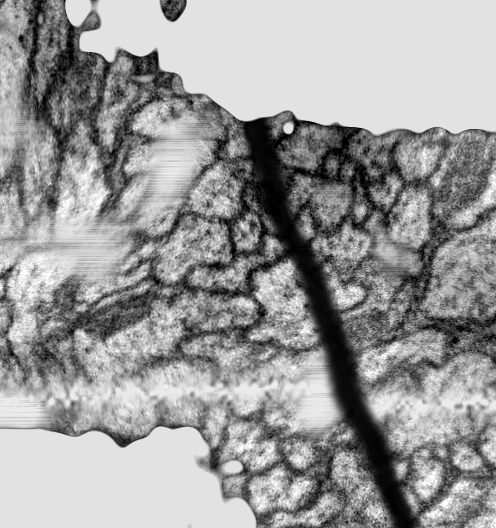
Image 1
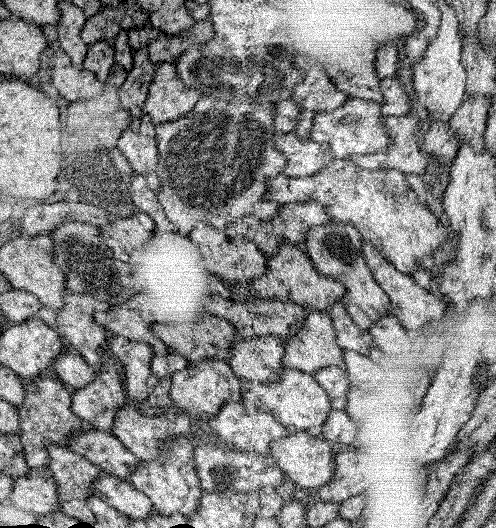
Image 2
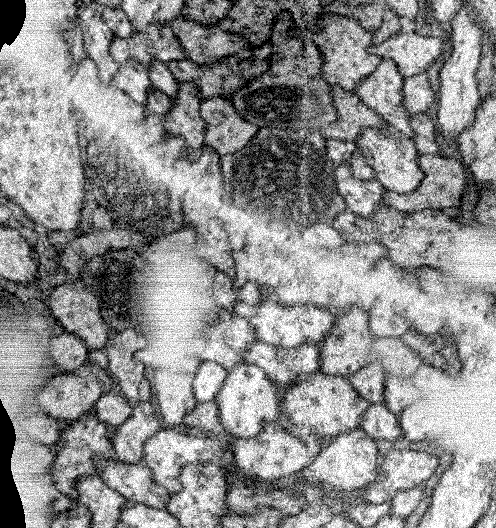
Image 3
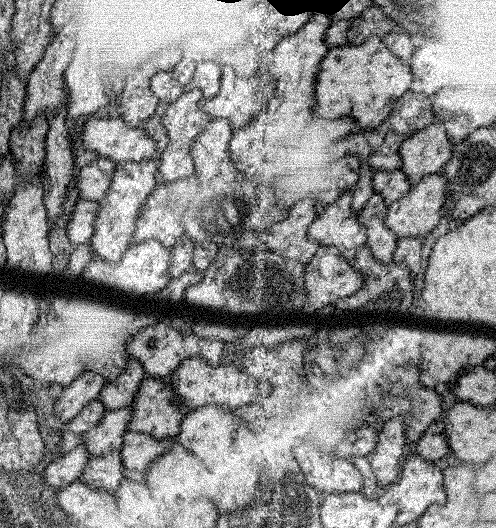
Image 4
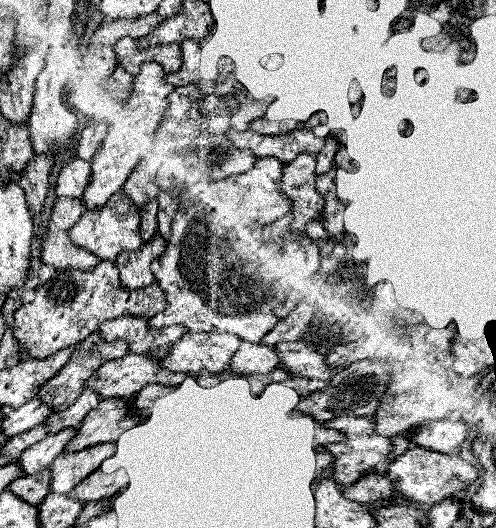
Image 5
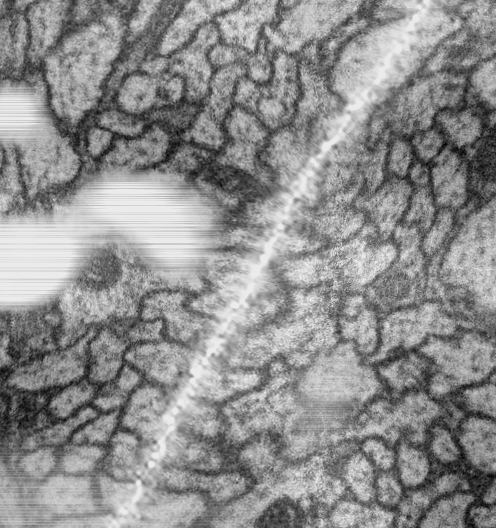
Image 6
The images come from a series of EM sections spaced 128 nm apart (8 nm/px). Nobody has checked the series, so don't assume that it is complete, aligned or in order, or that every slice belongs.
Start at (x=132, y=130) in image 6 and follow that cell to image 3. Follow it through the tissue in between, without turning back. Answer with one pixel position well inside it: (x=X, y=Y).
(x=417, y=95)

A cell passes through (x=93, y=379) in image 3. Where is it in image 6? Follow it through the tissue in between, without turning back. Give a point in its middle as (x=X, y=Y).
(x=488, y=446)

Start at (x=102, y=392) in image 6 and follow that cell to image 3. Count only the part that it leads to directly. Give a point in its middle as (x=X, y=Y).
(x=383, y=323)

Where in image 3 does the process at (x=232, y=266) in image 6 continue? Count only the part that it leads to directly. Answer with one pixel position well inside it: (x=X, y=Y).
(x=278, y=187)

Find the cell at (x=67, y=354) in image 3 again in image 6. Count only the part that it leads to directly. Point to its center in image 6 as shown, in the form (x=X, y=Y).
(x=487, y=399)

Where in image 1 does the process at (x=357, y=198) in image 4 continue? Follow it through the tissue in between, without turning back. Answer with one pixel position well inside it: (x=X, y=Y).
(x=361, y=208)

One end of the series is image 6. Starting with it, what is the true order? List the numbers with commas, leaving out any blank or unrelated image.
6, 1, 4, 5, 2, 3

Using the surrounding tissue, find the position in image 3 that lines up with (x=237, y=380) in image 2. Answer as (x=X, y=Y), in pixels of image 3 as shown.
(x=286, y=401)

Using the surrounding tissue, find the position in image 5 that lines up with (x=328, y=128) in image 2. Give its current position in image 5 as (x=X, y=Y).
(x=136, y=220)

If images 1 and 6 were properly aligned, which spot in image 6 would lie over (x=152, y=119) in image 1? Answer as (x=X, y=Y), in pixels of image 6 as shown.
(x=150, y=87)

